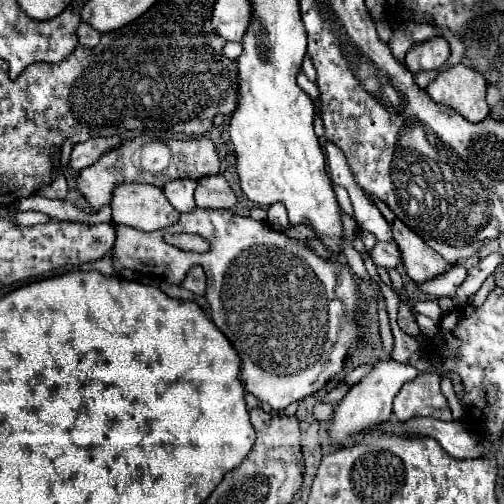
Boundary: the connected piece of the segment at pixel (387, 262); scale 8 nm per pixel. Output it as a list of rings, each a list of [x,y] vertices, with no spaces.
[[[392,240],[392,242],[376,242],[374,250],[370,252],[374,264],[382,266],[382,268],[396,268],[402,264],[402,258],[400,258],[400,252],[396,248],[398,244]]]

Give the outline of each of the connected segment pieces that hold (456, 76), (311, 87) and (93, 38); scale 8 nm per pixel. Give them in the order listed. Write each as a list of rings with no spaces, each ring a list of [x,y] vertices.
[[[450,66],[428,84],[426,92],[434,102],[454,108],[470,122],[482,122],[488,116],[486,80],[470,66]]]
[[[300,72],[298,74],[298,86],[316,102],[318,98],[320,98],[320,92],[318,92],[318,86],[314,84],[314,82],[310,82],[306,76],[304,76],[304,72]]]
[[[80,22],[80,26],[78,26],[78,40],[84,46],[96,46],[100,42],[100,32],[96,28],[92,28],[90,24],[86,24],[86,22]]]

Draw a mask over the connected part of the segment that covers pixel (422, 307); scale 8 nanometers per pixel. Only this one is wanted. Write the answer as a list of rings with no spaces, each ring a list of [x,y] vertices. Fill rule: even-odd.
[[[426,300],[426,302],[416,302],[414,310],[418,314],[424,314],[428,318],[432,318],[434,322],[440,322],[442,320],[442,310],[438,308],[438,302],[436,300]]]

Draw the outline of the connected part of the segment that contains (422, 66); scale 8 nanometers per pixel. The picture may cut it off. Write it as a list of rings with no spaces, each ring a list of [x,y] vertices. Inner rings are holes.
[[[442,36],[430,38],[422,44],[414,44],[406,54],[406,68],[410,72],[422,70],[438,70],[450,58],[450,46]]]

